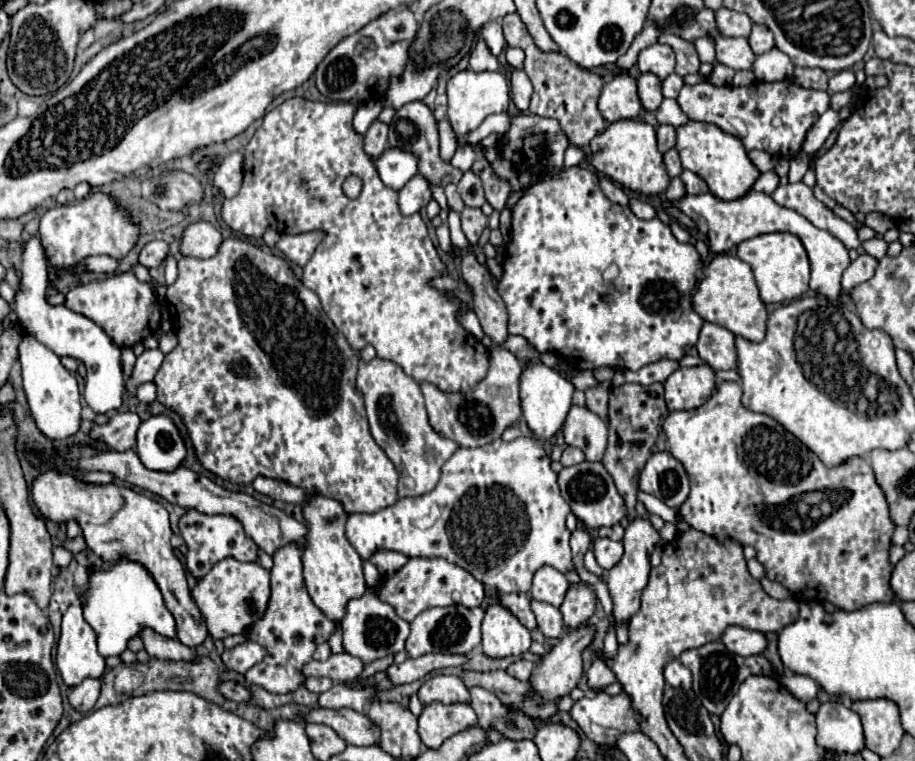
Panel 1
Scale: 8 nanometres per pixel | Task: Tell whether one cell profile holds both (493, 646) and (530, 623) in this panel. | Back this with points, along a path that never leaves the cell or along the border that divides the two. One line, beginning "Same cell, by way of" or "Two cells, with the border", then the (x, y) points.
Two cells, with the border (494, 599), (506, 606), (530, 631)

